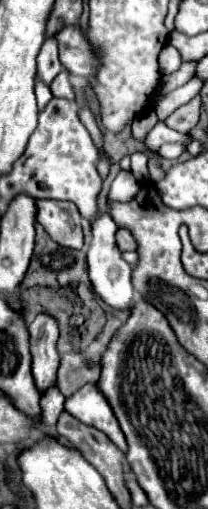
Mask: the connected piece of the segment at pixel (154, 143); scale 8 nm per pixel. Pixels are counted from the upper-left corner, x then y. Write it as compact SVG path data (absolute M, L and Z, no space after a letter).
M158 122L150 132L148 136L144 138L144 144L146 144L146 150L158 150L164 142L180 142L180 144L190 144L192 138L190 134L180 134L176 130L170 130L164 122Z

